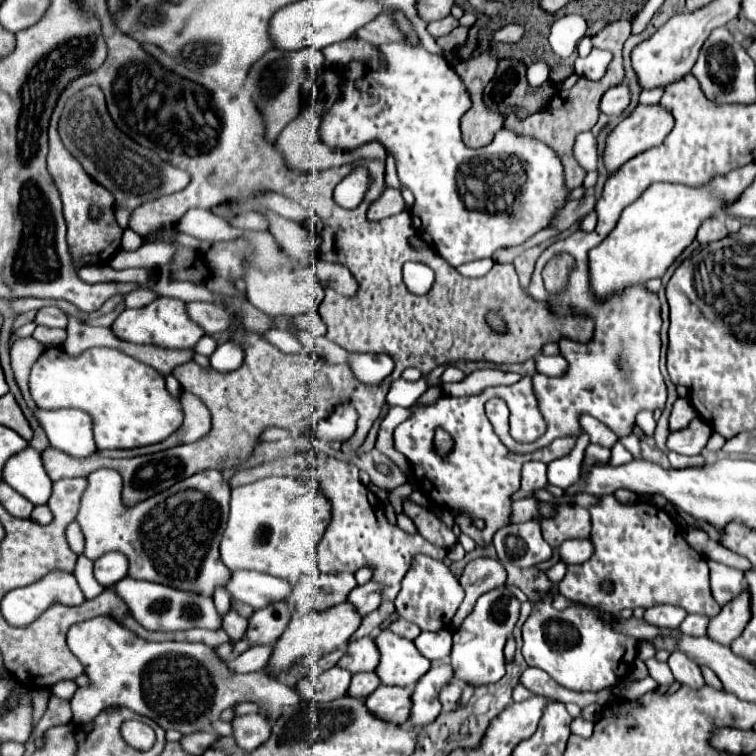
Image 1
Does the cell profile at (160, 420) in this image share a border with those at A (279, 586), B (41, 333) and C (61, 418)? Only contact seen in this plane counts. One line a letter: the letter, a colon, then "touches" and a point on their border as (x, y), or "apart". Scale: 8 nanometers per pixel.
A: apart
B: touches (53, 345)
C: touches (83, 411)

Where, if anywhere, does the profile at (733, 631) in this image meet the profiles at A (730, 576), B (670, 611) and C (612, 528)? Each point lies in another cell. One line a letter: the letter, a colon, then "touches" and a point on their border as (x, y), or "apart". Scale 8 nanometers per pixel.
A: touches (734, 597)
B: apart
C: touches (716, 613)

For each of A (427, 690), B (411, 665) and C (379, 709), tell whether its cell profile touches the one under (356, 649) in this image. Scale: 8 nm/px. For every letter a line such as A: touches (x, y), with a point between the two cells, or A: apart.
A: apart
B: touches (379, 657)
C: apart

